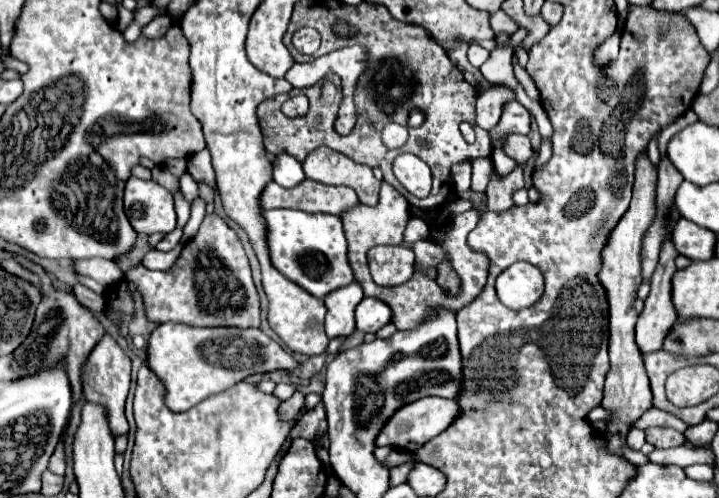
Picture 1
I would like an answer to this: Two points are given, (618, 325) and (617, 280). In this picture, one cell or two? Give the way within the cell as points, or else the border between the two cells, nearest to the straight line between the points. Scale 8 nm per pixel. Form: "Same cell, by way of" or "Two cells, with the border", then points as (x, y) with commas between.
Same cell, by way of (617, 302)

